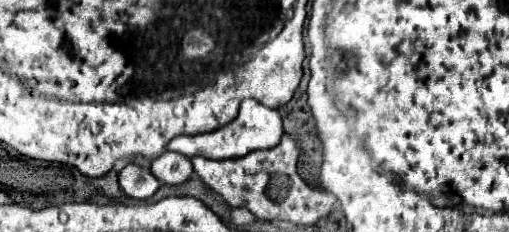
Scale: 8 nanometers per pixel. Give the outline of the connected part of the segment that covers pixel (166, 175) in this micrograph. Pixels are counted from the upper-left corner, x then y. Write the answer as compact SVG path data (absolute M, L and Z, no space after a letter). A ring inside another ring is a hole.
M164 152L162 156L158 156L152 162L150 170L160 182L166 182L170 186L184 184L186 180L190 180L190 176L194 172L190 158L176 154L176 152Z

